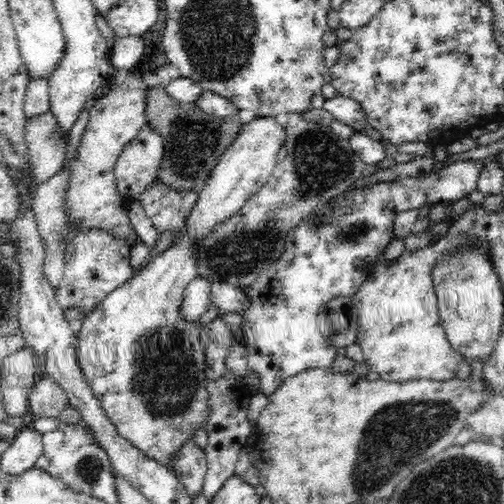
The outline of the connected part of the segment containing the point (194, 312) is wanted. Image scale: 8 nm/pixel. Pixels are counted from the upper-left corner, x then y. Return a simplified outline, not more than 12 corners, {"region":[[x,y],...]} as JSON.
{"region":[[198,276],[184,291],[181,312],[198,321],[211,305],[210,278]]}

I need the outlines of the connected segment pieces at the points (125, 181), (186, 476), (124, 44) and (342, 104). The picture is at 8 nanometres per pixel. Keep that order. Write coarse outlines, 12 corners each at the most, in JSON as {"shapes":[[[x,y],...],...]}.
{"shapes":[[[148,122],[114,165],[117,193],[135,200],[152,181],[164,138]],[[186,439],[171,454],[174,474],[190,498],[207,474],[204,449]],[[142,35],[115,38],[110,63],[117,74],[135,70],[146,56]],[[336,95],[323,109],[338,122],[356,130],[370,128],[357,100]]]}

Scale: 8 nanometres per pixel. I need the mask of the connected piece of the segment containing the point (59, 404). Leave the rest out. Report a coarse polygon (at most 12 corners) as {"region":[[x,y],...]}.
{"region":[[40,375],[28,395],[34,417],[57,418],[69,406],[66,391]]}

